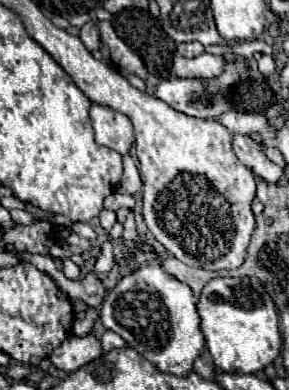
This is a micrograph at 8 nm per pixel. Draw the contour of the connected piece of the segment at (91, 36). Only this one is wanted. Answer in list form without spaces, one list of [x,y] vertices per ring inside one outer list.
[[[95,21],[85,23],[85,25],[81,27],[79,39],[83,41],[83,45],[85,45],[89,51],[99,49],[99,29],[97,29],[97,23],[95,23]]]

